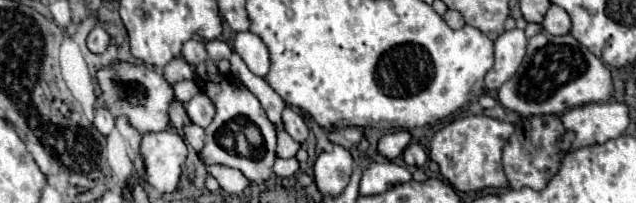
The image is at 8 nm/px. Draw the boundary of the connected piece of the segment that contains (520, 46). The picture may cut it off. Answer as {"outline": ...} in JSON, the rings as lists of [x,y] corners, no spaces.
{"outline":[[[522,29],[504,31],[496,39],[496,43],[494,43],[496,63],[484,77],[484,91],[486,93],[496,91],[504,81],[508,81],[514,75],[514,71],[518,69],[524,53],[526,53],[526,43],[528,43],[528,39]]]}

